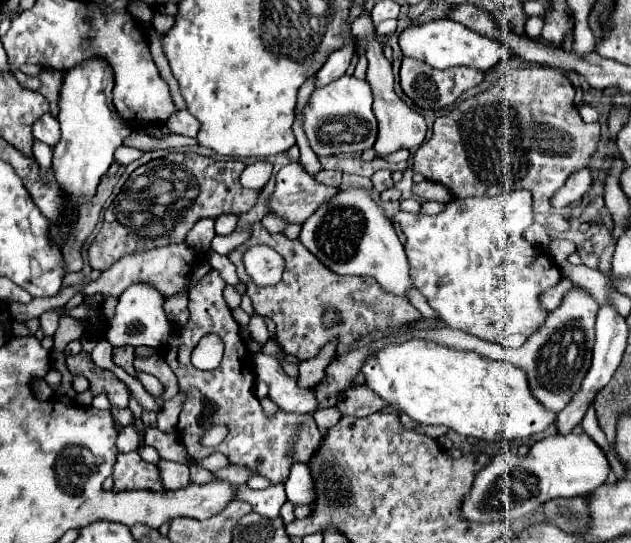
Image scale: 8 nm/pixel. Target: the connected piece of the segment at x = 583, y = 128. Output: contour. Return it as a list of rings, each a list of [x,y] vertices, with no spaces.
[[[530,67],[530,69],[518,69],[516,71],[516,81],[512,81],[512,75],[506,75],[502,79],[502,85],[500,83],[494,83],[488,91],[472,97],[472,99],[466,99],[462,105],[458,105],[454,111],[450,111],[446,117],[438,117],[434,121],[434,135],[430,141],[424,141],[420,145],[420,149],[416,151],[414,155],[414,165],[412,165],[412,171],[414,173],[420,173],[424,175],[426,179],[430,181],[436,181],[436,183],[442,183],[444,187],[450,189],[450,193],[458,199],[464,199],[464,197],[480,197],[480,195],[486,195],[486,197],[496,197],[496,195],[504,195],[508,191],[516,191],[516,189],[528,189],[532,193],[532,199],[534,199],[534,213],[548,213],[550,209],[550,197],[566,183],[566,179],[576,173],[578,169],[586,167],[588,161],[592,159],[598,143],[600,143],[600,123],[584,123],[582,117],[578,115],[578,109],[574,105],[574,87],[572,83],[568,81],[568,77],[556,69],[556,67]]]

